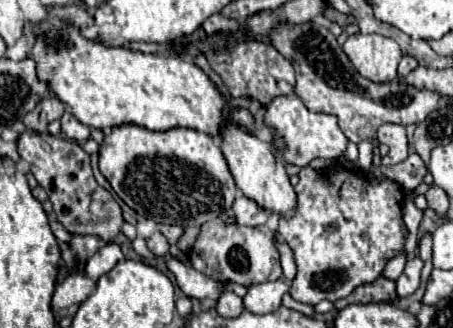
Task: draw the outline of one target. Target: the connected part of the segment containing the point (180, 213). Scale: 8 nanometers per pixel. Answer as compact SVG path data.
M124 123L112 127L100 145L100 171L116 195L140 217L180 227L200 227L232 207L236 185L218 143L196 129L150 131Z

